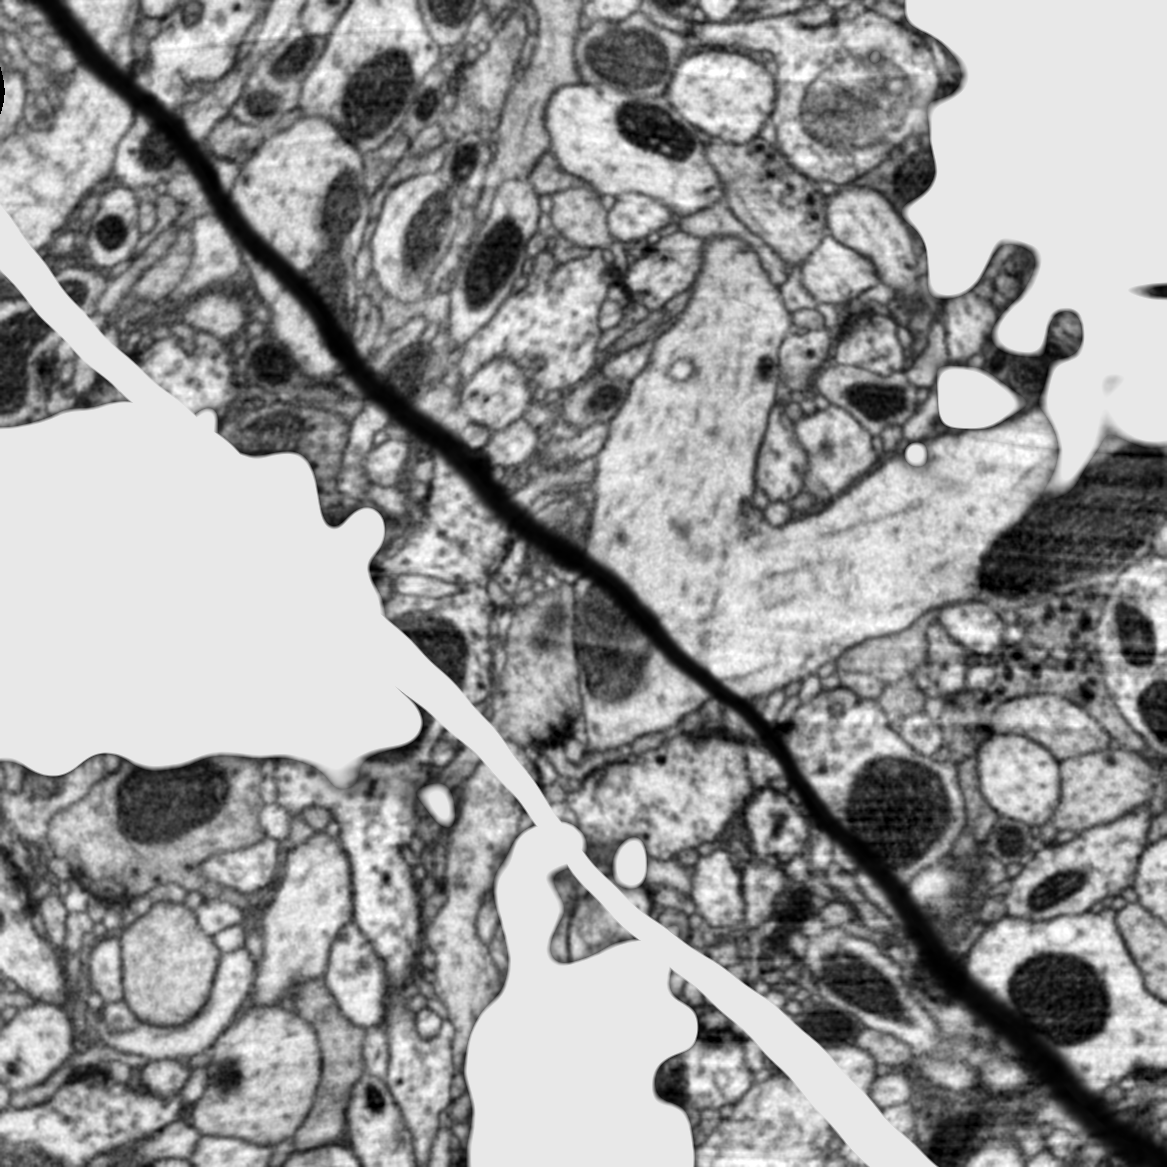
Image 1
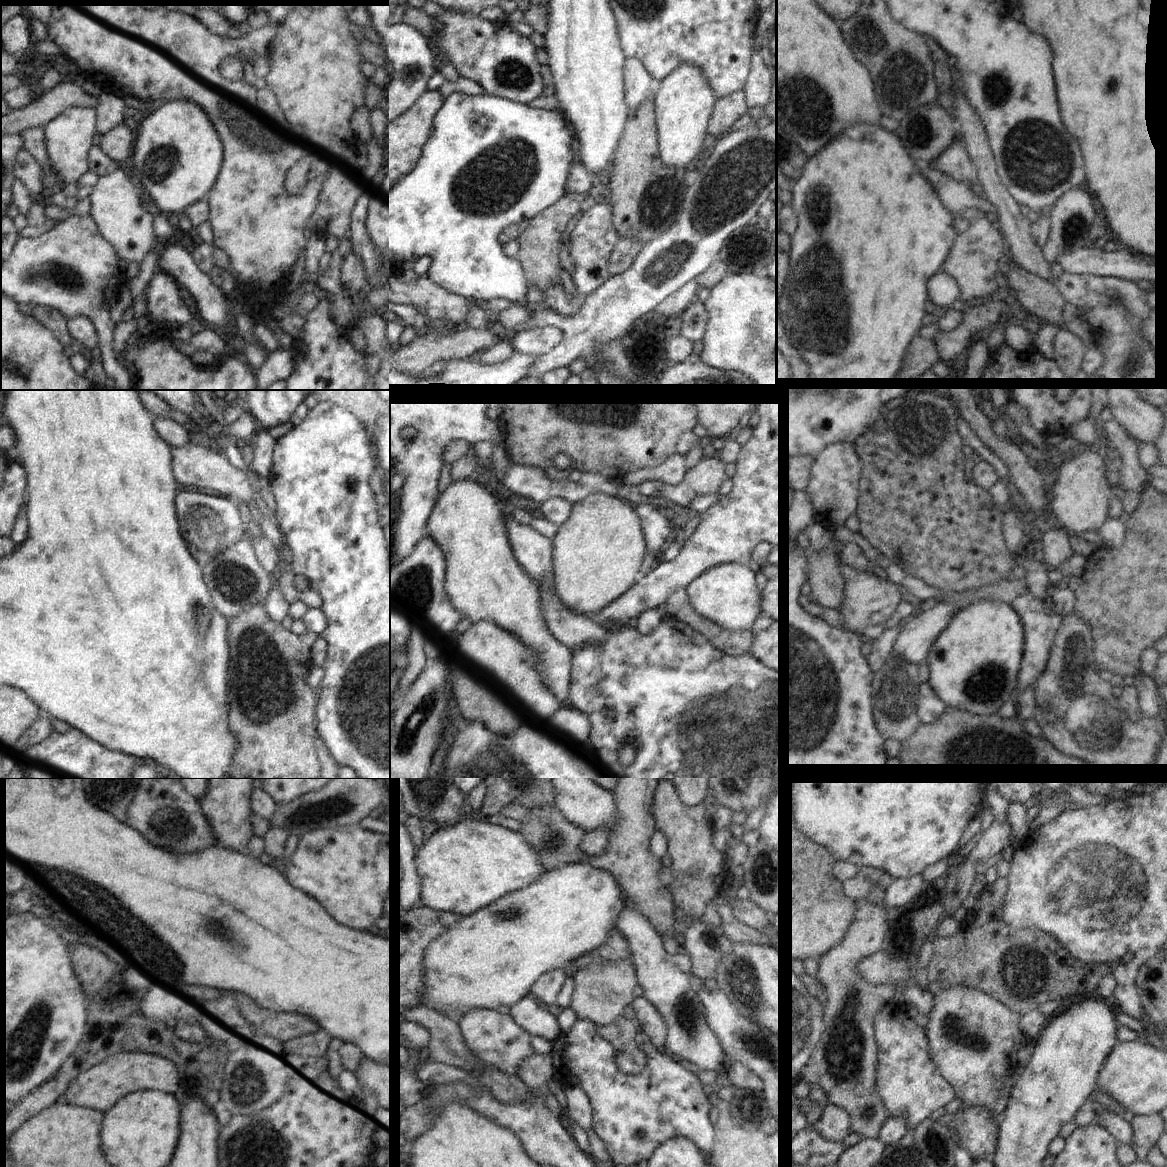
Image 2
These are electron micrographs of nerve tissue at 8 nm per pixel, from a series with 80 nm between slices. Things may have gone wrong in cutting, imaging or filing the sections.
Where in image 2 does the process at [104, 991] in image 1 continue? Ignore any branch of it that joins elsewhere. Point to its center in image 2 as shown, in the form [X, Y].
[655, 526]

